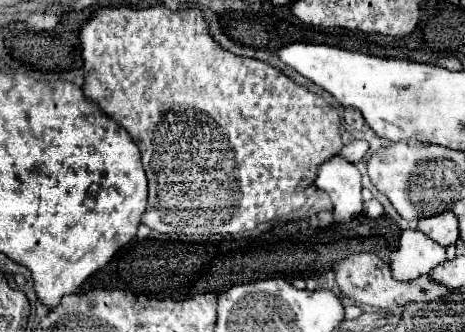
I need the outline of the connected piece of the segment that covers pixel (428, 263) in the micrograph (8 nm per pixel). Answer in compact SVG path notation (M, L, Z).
M403 231L399 249L389 257L393 279L409 281L427 275L435 265L445 261L445 249L427 239L421 231Z

